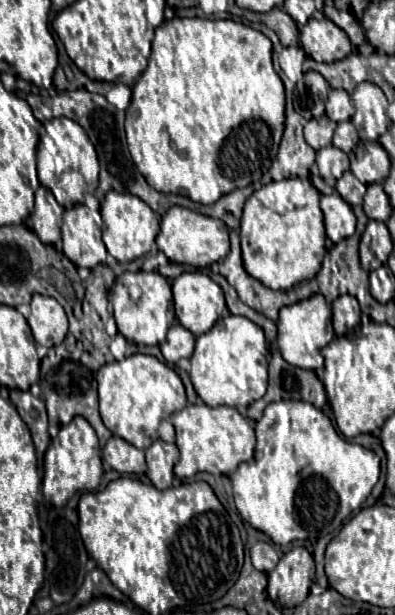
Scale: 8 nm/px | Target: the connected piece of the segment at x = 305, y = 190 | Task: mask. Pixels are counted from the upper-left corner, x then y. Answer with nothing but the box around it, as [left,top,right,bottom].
[239,178,325,290]

